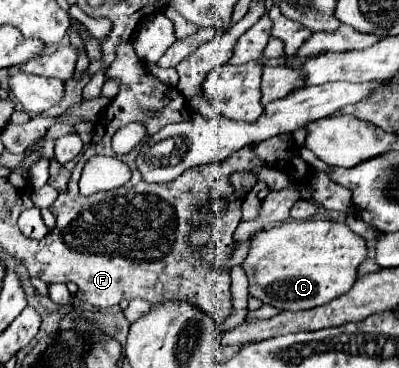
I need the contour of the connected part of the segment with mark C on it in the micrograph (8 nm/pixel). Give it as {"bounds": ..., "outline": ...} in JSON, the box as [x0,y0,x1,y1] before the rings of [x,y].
{"bounds":[243,220,367,310],"outline":[[[293,220],[281,222],[271,230],[259,232],[251,240],[249,256],[243,266],[249,276],[249,292],[251,296],[271,304],[279,310],[307,310],[319,304],[327,304],[337,296],[345,294],[359,278],[359,264],[367,258],[367,242],[357,236],[345,222],[335,220]]]}

